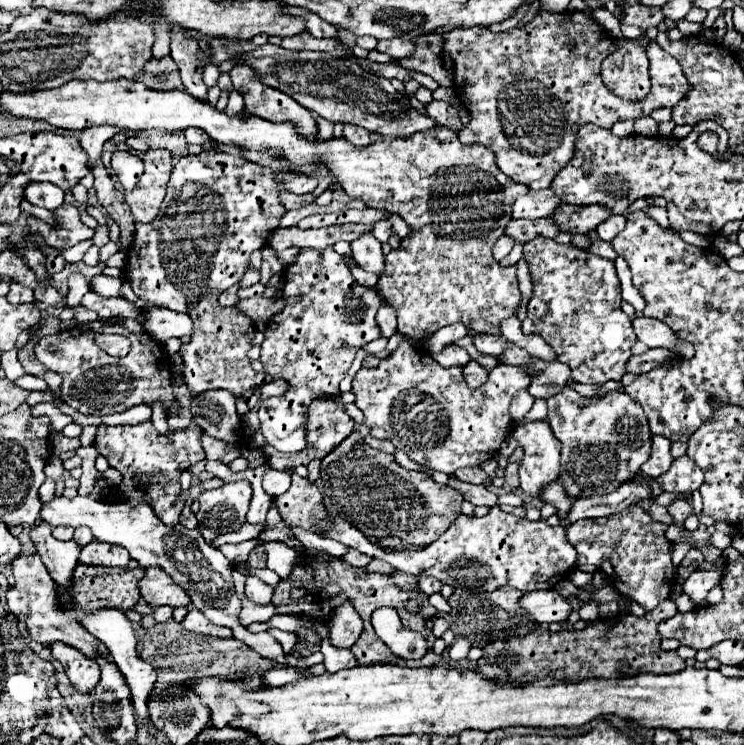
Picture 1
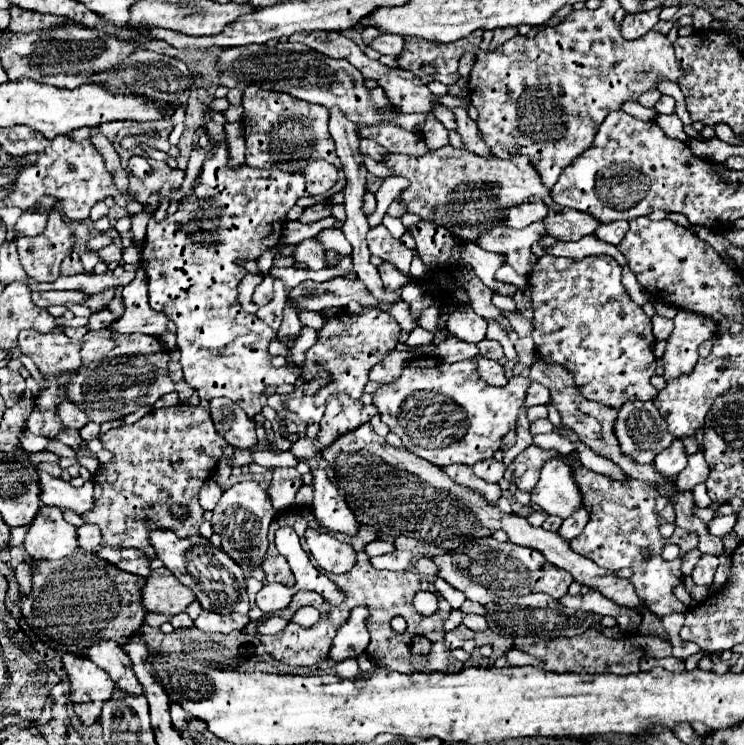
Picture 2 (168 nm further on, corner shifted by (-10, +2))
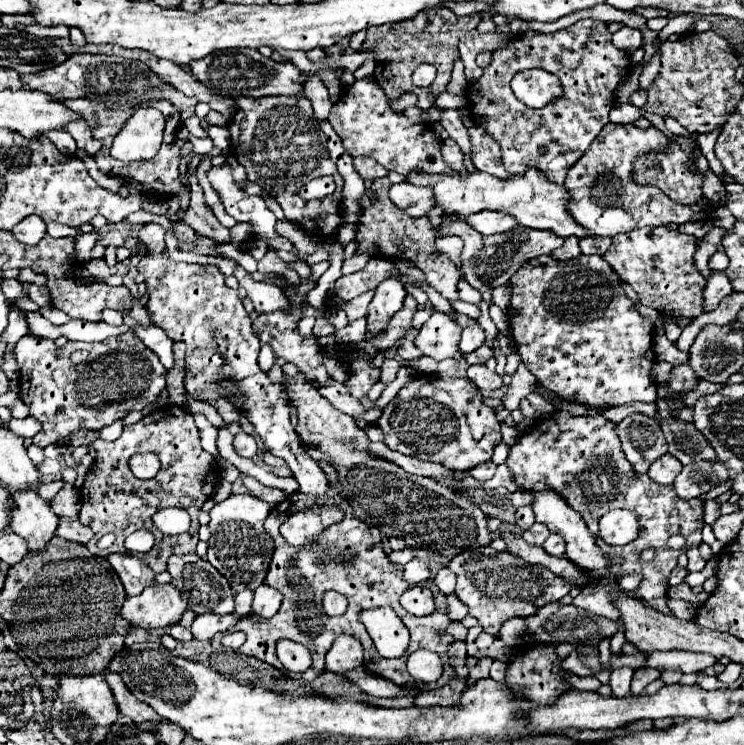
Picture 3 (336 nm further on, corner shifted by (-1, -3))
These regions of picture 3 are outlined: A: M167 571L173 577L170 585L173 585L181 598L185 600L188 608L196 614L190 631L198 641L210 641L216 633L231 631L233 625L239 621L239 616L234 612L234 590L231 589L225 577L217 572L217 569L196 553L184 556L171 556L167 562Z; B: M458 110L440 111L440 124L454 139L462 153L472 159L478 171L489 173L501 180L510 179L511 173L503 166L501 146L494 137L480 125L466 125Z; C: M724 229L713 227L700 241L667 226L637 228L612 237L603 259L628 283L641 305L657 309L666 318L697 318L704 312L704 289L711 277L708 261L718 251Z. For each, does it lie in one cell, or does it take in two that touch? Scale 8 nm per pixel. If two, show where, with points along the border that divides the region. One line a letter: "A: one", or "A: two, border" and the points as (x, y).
A: two, border (233, 612), (225, 614), (203, 612), (196, 615)
B: two, border (469, 125), (467, 129), (471, 143), (471, 158)
C: two, border (698, 241), (692, 256), (693, 264), (696, 270), (706, 279)

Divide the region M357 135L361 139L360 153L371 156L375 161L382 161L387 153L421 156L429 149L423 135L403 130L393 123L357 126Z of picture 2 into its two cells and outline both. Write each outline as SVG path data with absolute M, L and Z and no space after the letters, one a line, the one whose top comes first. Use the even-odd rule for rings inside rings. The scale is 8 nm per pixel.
M393 123L357 126L357 135L360 139L375 140L384 147L387 153L421 156L429 149L423 135L403 130Z
M362 138L360 140L359 151L371 156L375 161L382 161L383 156L387 154L384 147L375 140L371 140L371 138Z

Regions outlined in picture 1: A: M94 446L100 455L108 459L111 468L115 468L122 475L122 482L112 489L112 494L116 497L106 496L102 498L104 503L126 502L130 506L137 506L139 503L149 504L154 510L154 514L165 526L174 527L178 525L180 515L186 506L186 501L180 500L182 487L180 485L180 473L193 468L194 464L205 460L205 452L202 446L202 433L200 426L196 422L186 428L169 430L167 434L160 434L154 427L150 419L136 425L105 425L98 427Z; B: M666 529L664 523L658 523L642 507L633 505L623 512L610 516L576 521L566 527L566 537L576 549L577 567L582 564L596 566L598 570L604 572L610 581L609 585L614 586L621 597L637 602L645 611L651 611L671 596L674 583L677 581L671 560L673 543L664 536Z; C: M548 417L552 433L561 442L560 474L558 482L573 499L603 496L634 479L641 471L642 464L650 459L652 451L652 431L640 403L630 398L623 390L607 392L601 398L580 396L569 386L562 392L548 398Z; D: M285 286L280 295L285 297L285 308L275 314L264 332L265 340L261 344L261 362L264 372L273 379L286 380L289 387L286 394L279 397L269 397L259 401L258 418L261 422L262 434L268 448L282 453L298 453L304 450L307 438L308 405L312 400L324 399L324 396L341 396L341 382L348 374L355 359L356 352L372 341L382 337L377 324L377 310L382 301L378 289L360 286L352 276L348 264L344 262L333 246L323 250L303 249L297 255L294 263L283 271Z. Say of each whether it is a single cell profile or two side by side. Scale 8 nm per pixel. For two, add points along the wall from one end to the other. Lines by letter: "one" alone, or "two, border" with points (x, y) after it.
A: one
B: one
C: one
D: one

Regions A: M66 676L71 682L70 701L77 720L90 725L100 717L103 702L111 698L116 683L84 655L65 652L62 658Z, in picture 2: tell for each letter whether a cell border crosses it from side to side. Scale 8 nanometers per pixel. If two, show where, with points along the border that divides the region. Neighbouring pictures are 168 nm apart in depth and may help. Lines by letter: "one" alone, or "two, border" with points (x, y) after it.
A: one

